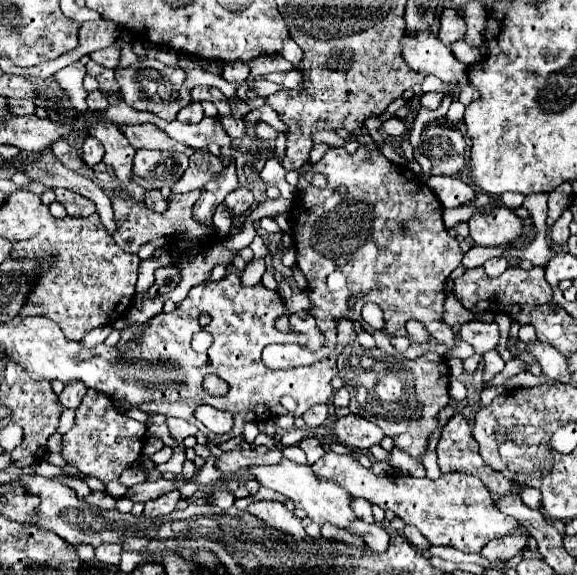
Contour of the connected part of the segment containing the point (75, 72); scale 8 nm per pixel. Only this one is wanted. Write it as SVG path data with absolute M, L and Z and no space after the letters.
M75 61L73 65L69 65L69 67L65 67L65 69L61 69L59 73L55 73L53 75L53 79L59 83L59 87L67 93L67 97L71 99L71 103L73 103L73 107L81 113L81 111L85 111L87 109L87 105L85 105L85 87L83 87L83 77L85 77L85 67L79 63L79 61Z

